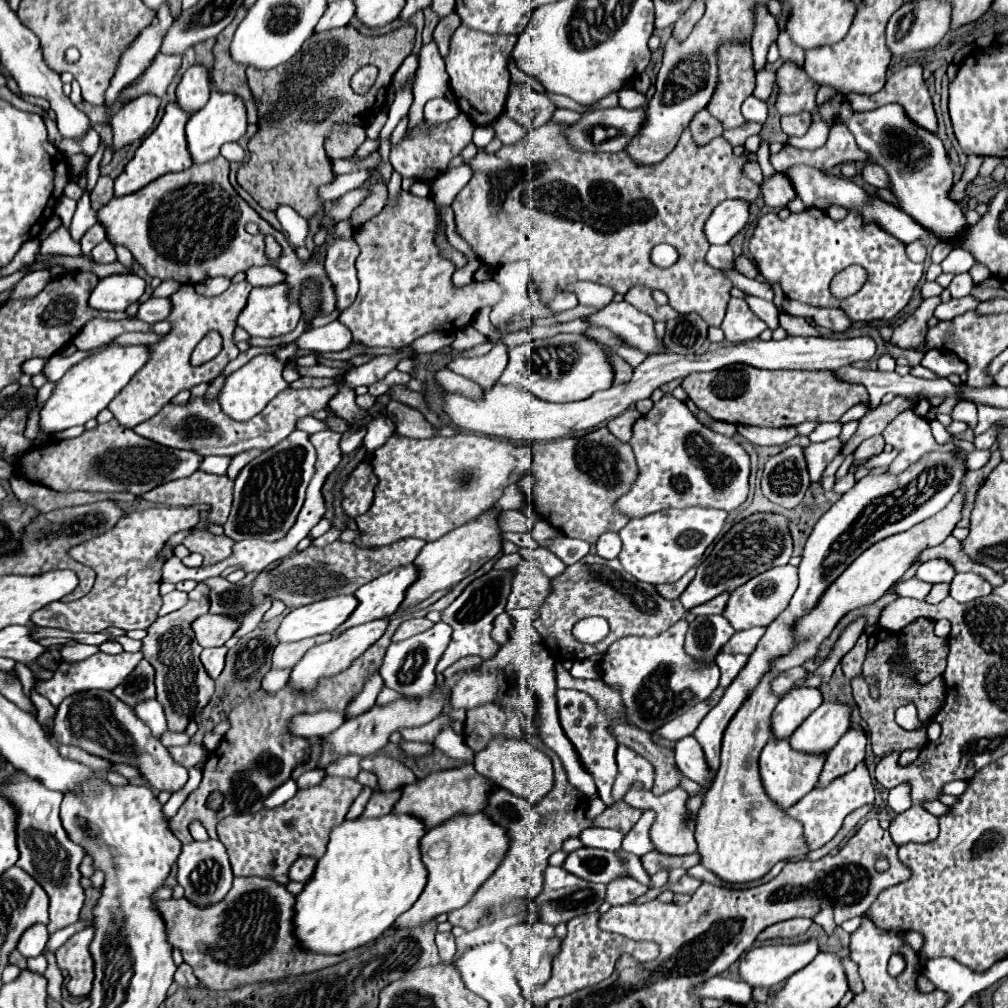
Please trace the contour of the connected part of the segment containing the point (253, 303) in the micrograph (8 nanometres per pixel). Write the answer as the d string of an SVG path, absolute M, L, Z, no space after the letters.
M286 284L252 288L248 304L236 318L236 324L252 338L278 338L292 332L302 316L302 310L286 300L286 288Z

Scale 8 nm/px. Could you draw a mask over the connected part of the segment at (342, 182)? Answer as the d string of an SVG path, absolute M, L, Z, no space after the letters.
M360 170L348 174L338 175L334 182L322 186L318 190L318 195L322 202L339 198L346 192L359 188L370 175L371 170Z

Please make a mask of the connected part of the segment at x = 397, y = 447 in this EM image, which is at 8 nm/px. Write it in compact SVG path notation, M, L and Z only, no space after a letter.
M456 434L450 438L434 436L434 438L424 438L424 440L392 436L382 448L374 452L372 468L380 482L374 490L376 496L374 496L372 508L366 514L356 516L358 530L362 530L364 534L362 538L354 542L360 546L384 546L384 544L392 544L394 540L402 540L408 536L432 542L448 534L456 526L462 526L478 518L480 512L490 510L502 496L502 490L508 484L518 482L520 476L530 470L530 464L532 464L532 456L530 456L528 446L514 446L494 436Z

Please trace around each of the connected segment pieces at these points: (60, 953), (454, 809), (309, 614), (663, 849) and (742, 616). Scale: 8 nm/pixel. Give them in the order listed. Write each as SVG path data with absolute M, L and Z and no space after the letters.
M88 926L80 932L76 932L72 938L68 938L58 950L56 950L56 962L60 970L68 970L68 984L66 990L74 998L84 998L92 990L92 956L88 952L88 944L92 942L94 928Z
M464 764L462 768L454 770L442 770L426 776L424 780L418 780L416 784L404 786L400 800L394 804L394 814L408 814L418 820L424 820L426 830L432 830L440 826L442 822L450 820L450 816L462 814L474 814L480 812L488 800L488 792L492 790L492 782L488 782L484 776L480 776L472 764Z
M334 596L292 610L280 624L278 642L298 642L302 638L334 632L356 608L354 596Z
M636 782L632 790L624 796L624 802L630 806L646 812L652 810L656 814L652 826L650 826L650 840L654 844L654 850L668 856L686 856L696 852L696 840L694 840L694 824L688 824L688 812L684 812L684 800L688 800L688 794L678 786L670 794L654 796L652 792L646 792L641 782Z
M786 564L786 566L770 568L768 572L762 572L760 576L748 580L744 586L736 588L730 594L728 606L724 610L724 618L728 618L728 622L734 626L734 630L744 630L744 628L752 628L752 626L768 626L788 608L788 604L792 600L792 592L796 592L796 584L798 584L796 566Z

